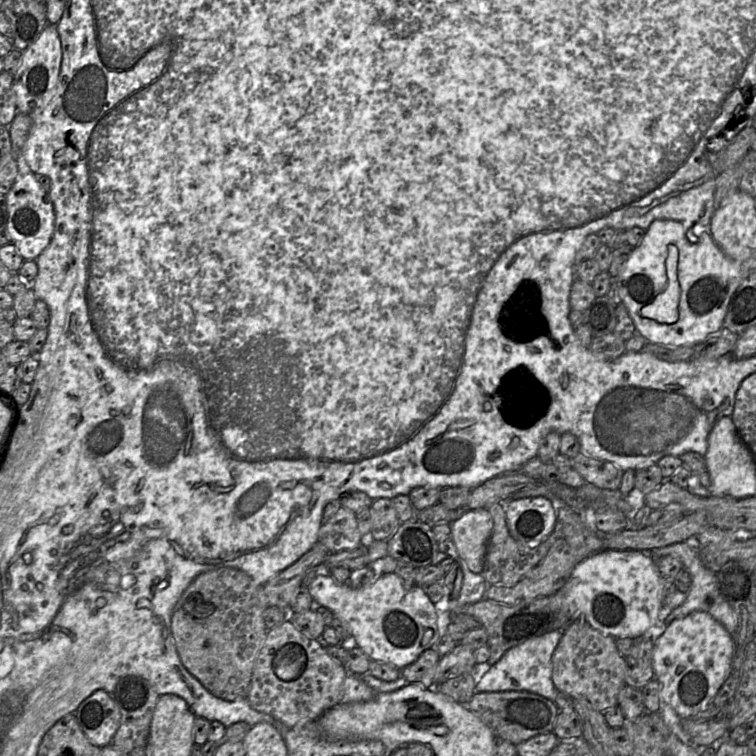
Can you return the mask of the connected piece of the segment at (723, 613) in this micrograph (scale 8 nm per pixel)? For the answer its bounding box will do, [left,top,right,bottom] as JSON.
[637,537,738,635]

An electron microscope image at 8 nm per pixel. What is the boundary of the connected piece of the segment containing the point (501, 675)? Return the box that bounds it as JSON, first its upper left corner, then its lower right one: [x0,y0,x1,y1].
[475,629,563,701]

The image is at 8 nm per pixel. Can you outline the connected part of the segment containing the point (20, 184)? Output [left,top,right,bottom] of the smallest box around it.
[6,170,55,261]

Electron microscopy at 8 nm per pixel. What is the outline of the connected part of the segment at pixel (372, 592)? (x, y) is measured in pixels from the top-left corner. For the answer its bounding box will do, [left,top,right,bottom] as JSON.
[308,571,448,670]

